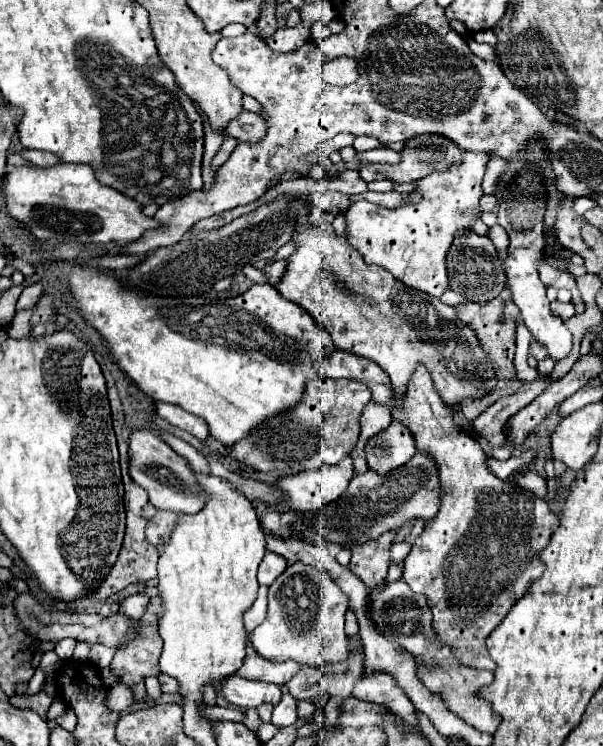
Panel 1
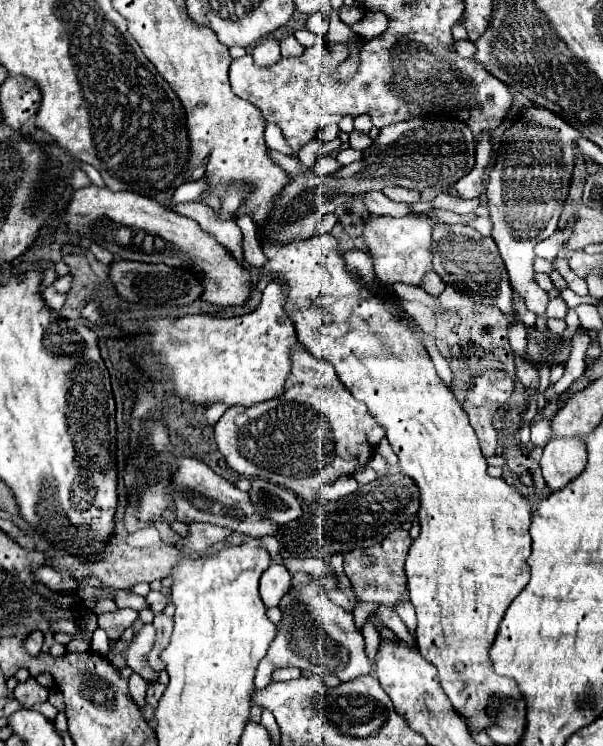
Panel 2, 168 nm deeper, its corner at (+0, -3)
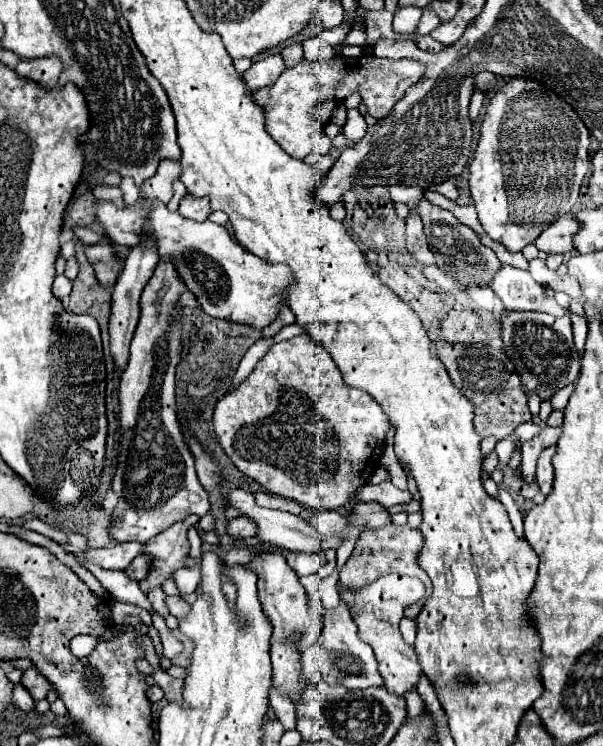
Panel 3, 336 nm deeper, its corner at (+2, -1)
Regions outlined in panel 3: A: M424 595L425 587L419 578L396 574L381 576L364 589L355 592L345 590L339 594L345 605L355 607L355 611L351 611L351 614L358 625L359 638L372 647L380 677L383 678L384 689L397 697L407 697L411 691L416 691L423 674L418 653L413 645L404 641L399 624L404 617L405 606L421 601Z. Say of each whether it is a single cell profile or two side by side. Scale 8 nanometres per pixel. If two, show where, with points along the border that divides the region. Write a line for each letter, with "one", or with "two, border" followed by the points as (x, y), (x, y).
A: one

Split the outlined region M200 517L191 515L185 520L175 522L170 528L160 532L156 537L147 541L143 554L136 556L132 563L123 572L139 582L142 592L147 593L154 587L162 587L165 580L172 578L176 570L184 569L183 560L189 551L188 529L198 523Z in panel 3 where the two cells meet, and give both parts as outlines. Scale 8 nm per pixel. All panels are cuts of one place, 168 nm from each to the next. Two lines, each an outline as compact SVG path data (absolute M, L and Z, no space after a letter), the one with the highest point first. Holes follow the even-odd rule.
M188 516L147 541L143 553L150 554L155 560L148 577L139 582L142 592L147 593L154 587L162 587L164 581L172 578L176 570L184 569L183 560L189 553L188 529L198 523L198 520L198 516Z
M139 554L123 572L132 580L140 582L140 580L147 578L152 571L154 560L154 557L150 556L150 554Z

